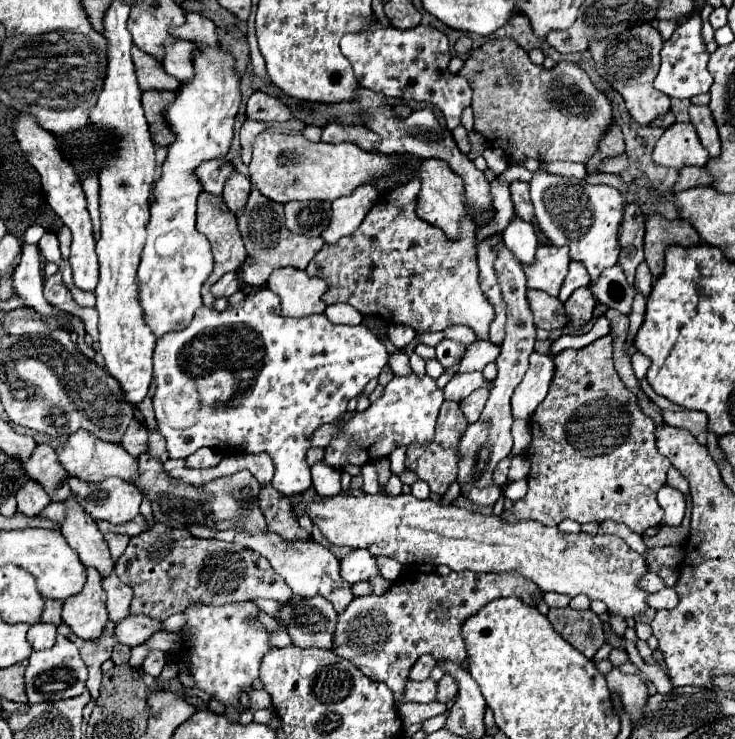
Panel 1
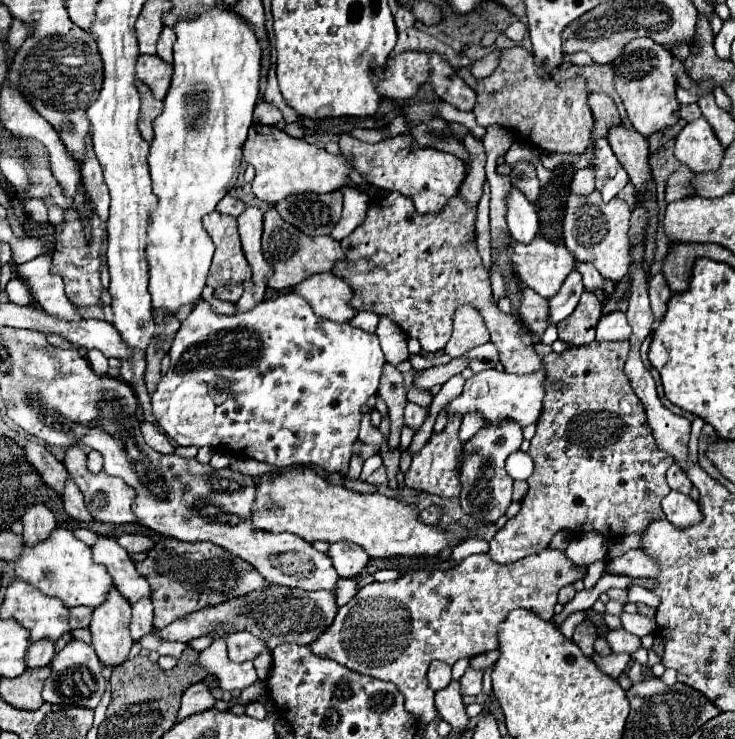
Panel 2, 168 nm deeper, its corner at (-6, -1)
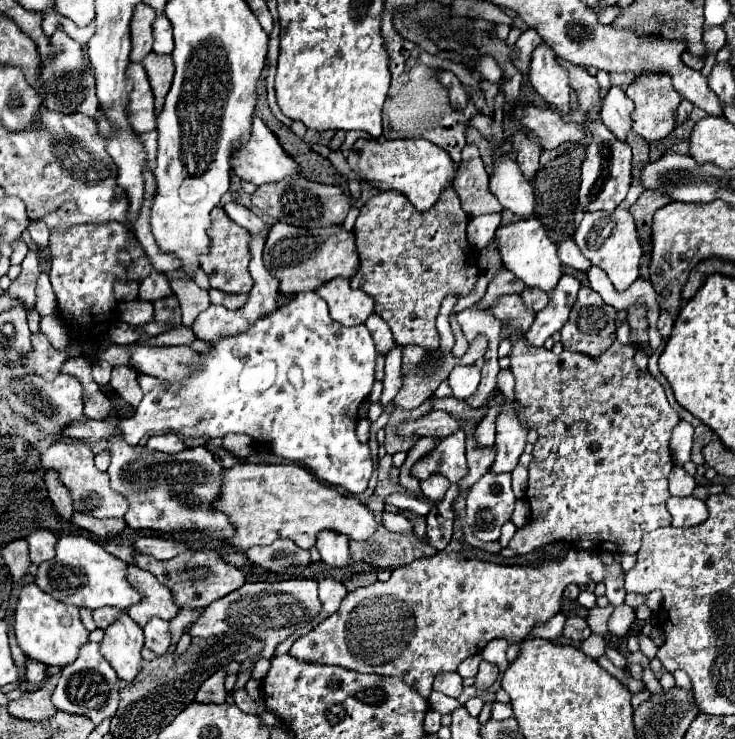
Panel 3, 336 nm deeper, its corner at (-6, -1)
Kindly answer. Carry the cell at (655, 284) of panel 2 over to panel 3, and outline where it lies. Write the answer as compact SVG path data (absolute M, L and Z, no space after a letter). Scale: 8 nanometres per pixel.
M662 312L662 314L660 314L660 320L658 320L658 330L660 330L660 334L662 334L662 338L664 338L664 340L668 340L668 338L670 338L672 326L674 326L672 316L670 316L670 314L666 314L666 312Z

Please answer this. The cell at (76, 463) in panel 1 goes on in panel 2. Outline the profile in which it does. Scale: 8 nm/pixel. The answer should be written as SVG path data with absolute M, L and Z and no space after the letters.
M90 450L88 456L86 456L86 462L88 462L88 470L90 470L92 474L102 472L102 456L100 456L100 452Z

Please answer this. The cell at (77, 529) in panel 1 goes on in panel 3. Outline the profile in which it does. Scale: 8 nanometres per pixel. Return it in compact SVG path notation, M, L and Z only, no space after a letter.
M128 564L128 580L144 596L140 604L128 608L128 616L138 626L146 626L146 622L154 616L162 618L166 622L176 618L180 608L174 604L174 598L172 598L172 592L168 590L168 586L160 584L154 574L150 574L146 570L138 570L136 566Z

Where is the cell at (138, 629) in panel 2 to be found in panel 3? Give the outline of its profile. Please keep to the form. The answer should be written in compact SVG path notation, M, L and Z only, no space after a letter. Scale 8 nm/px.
M152 618L144 626L144 638L146 638L146 648L150 648L156 656L162 656L164 652L168 652L170 644L172 644L168 622L164 622L160 618Z

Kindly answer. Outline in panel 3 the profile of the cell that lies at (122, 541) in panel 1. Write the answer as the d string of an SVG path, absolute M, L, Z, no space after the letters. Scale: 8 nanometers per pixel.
M154 536L140 538L138 542L134 542L134 546L142 554L150 554L156 560L168 560L168 558L174 558L176 554L182 554L188 550L188 546L184 542L168 540L168 538L154 538Z

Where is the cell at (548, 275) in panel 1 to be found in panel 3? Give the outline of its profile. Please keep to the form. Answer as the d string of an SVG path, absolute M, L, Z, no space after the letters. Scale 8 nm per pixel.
M528 218L528 220L498 226L496 242L498 242L500 256L502 256L502 264L508 270L512 270L516 278L520 278L526 286L540 286L544 292L554 290L556 282L562 276L562 262L558 258L556 244L550 242L538 218Z

